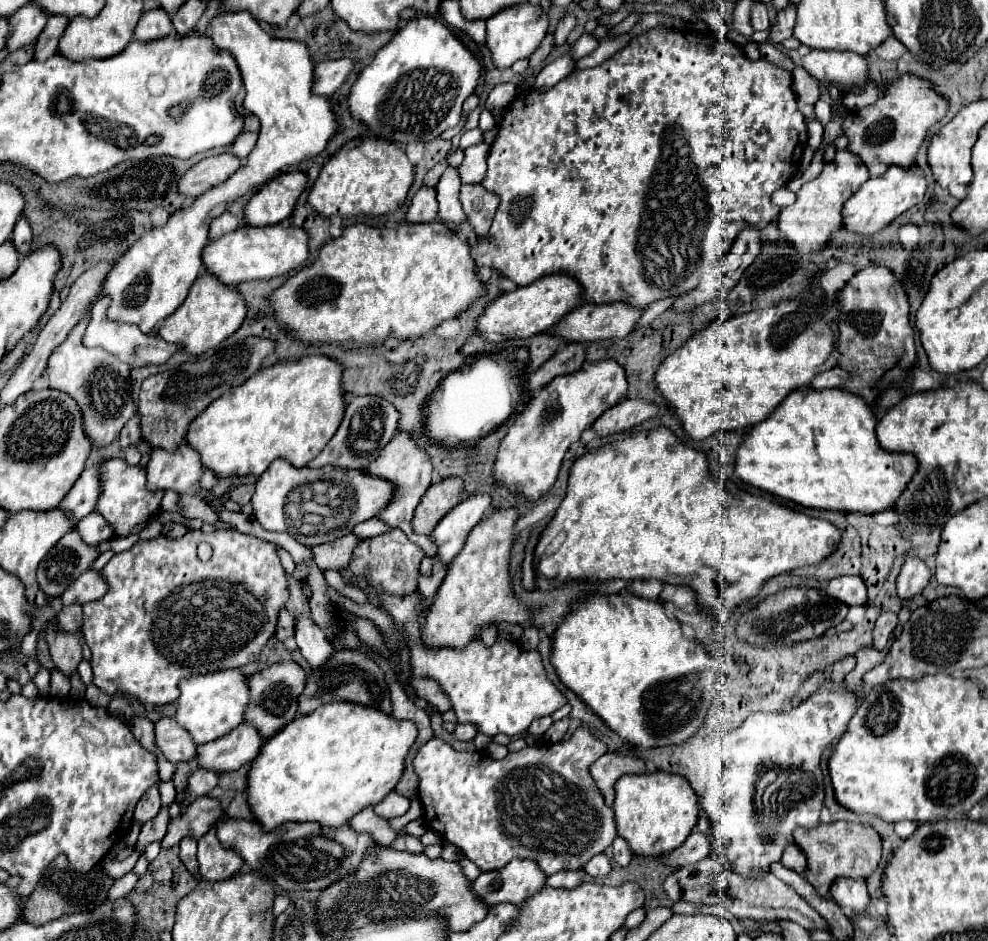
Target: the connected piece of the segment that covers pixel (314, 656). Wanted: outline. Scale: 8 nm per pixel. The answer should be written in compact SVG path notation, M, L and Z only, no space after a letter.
M300 616L296 620L296 626L294 626L296 634L296 644L302 652L302 656L308 660L308 664L312 668L318 668L322 666L322 662L326 662L332 654L332 644L328 642L326 634L316 626L316 622L308 616Z

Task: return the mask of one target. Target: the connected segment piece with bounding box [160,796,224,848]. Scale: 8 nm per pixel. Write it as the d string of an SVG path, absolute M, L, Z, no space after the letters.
M202 796L202 798L194 800L188 808L184 808L180 816L170 818L168 832L160 844L162 844L162 848L172 848L186 836L198 840L200 836L204 836L208 832L210 824L218 822L222 816L224 816L224 812L222 812L222 806L218 804L218 800Z

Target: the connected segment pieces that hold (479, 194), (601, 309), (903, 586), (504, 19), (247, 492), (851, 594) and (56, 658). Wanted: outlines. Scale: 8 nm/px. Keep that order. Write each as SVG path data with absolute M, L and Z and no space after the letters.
M464 184L460 190L460 202L474 232L486 238L496 214L496 204L500 202L498 194L490 194L482 184Z
M624 302L616 304L578 304L554 332L568 342L594 342L610 338L626 338L638 322L642 310Z
M908 558L896 580L898 596L902 600L908 600L908 598L920 594L928 586L930 578L932 578L932 574L930 574L930 568L924 564L924 560Z
M518 4L512 8L506 8L492 18L486 20L486 46L492 52L492 62L496 68L510 68L516 60L528 58L546 36L548 28L548 16L542 14L538 6L530 4Z
M244 484L244 486L232 488L232 490L230 490L230 494L228 494L228 498L230 498L230 500L234 500L236 504L244 506L244 504L248 504L248 502L250 502L252 494L254 494L254 484Z
M838 576L828 582L826 594L846 606L866 604L866 586L860 576Z
M58 632L50 644L50 656L54 666L62 674L70 676L72 672L76 672L82 660L82 646L78 642L78 636L72 632Z

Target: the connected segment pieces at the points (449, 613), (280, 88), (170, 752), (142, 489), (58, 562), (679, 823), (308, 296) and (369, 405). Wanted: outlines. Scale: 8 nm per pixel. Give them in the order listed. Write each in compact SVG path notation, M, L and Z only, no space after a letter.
M514 508L498 510L470 532L466 544L456 554L454 562L450 562L430 610L426 610L426 624L422 628L422 642L426 642L426 646L462 648L470 644L470 638L480 638L484 624L524 624L530 618L530 610L512 594L508 574L516 518Z
M246 12L218 14L212 24L216 48L230 52L240 68L246 88L244 110L260 120L260 138L248 162L230 180L204 192L190 208L174 212L162 228L152 228L130 250L118 258L106 276L98 296L108 296L108 318L112 322L136 324L144 334L152 334L188 296L192 282L202 268L202 248L208 244L210 222L226 212L228 204L252 188L260 188L284 166L298 164L320 154L338 130L338 118L330 110L326 96L312 94L314 62L308 48L296 40L270 38Z
M160 718L154 724L154 734L156 734L156 748L164 754L168 762L188 762L196 756L196 744L192 742L190 734L178 726L174 718Z
M122 458L106 460L100 466L100 496L96 502L96 510L114 526L116 536L128 536L138 524L146 522L152 514L158 512L158 504L162 494L152 494L146 488L146 470L140 466L130 466Z
M76 530L64 534L38 566L38 584L50 596L60 596L98 558L96 546L86 546Z
M662 770L622 776L616 782L616 800L612 808L618 836L622 836L638 856L662 856L676 850L690 836L698 820L698 796L688 780Z
M438 220L428 222L428 224L408 224L408 222L404 222L404 224L400 224L398 230L394 230L394 228L382 228L380 230L380 228L372 228L372 226L366 226L366 224L352 224L352 226L346 226L342 230L340 238L330 240L320 248L318 258L312 266L308 266L308 268L300 270L298 274L290 276L280 288L276 288L270 294L270 304L274 308L276 322L284 324L290 334L294 334L300 342L308 342L308 344L314 344L314 342L342 344L342 342L348 342L348 340L358 342L358 344L374 344L374 342L384 342L392 336L396 336L396 338L416 338L416 336L422 336L422 334L434 330L446 318L456 318L460 312L464 312L474 300L478 300L484 294L484 284L478 280L474 266L476 264L470 258L468 244L464 240L460 240L458 234L452 232L446 224L442 224Z
M356 396L344 412L342 424L326 448L308 462L308 468L322 468L326 464L336 468L356 468L366 470L366 466L378 458L380 450L390 442L398 428L398 410L380 396Z

